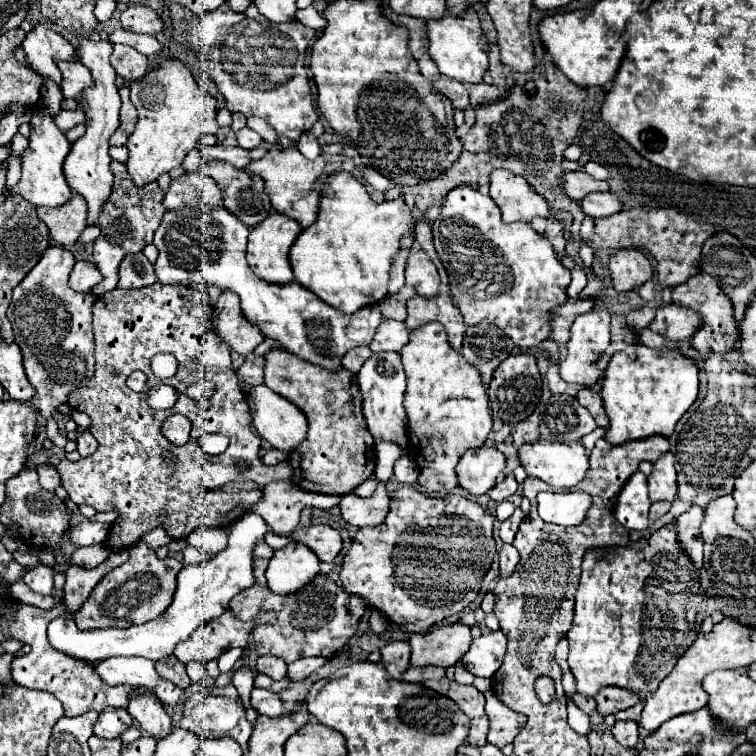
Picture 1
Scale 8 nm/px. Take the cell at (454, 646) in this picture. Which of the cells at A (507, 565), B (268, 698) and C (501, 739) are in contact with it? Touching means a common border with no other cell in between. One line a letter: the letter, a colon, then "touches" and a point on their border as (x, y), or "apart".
A: apart
B: apart
C: apart

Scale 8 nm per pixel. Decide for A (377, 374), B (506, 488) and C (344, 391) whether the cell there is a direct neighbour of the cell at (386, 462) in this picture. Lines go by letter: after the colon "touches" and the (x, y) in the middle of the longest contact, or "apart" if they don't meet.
A: touches (391, 440)
B: apart
C: touches (374, 457)

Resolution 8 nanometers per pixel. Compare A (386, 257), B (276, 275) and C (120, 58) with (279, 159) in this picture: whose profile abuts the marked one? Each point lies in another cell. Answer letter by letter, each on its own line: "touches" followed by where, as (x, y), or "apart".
A: touches (318, 204)
B: touches (290, 216)
C: apart

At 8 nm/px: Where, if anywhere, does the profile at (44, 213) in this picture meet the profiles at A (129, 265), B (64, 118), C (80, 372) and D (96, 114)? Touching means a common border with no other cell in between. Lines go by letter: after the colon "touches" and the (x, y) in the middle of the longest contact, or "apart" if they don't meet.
A: apart
B: apart
C: touches (59, 245)
D: touches (86, 204)

